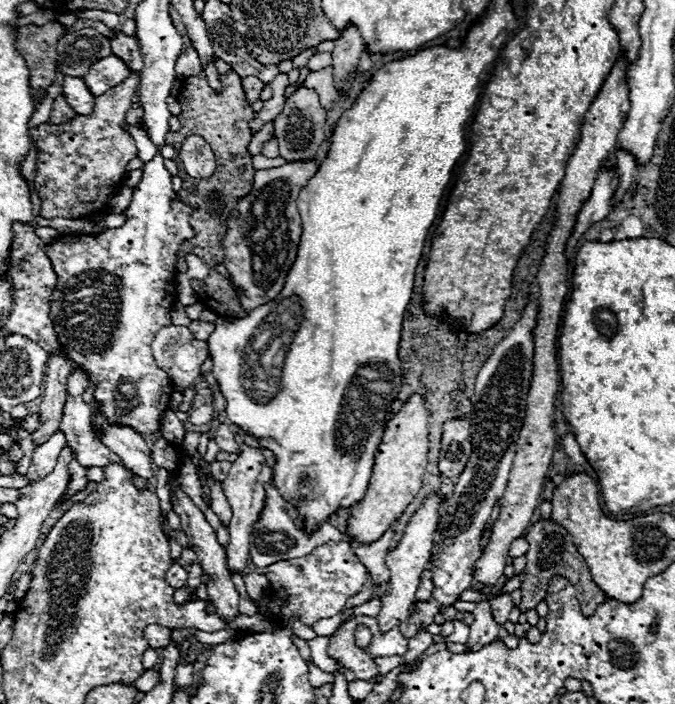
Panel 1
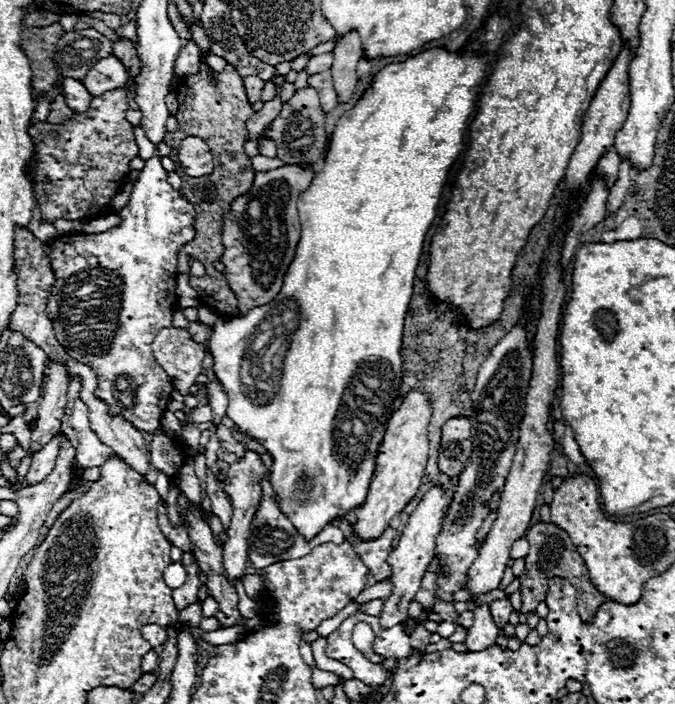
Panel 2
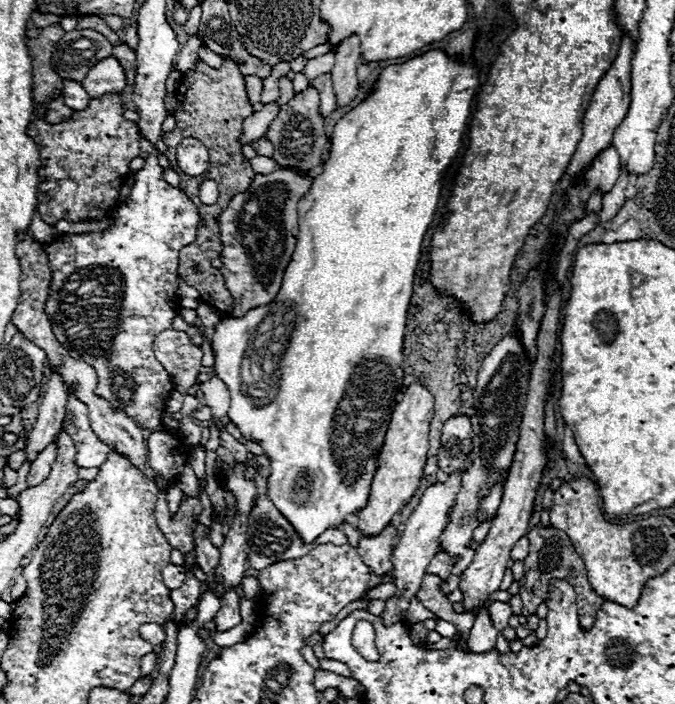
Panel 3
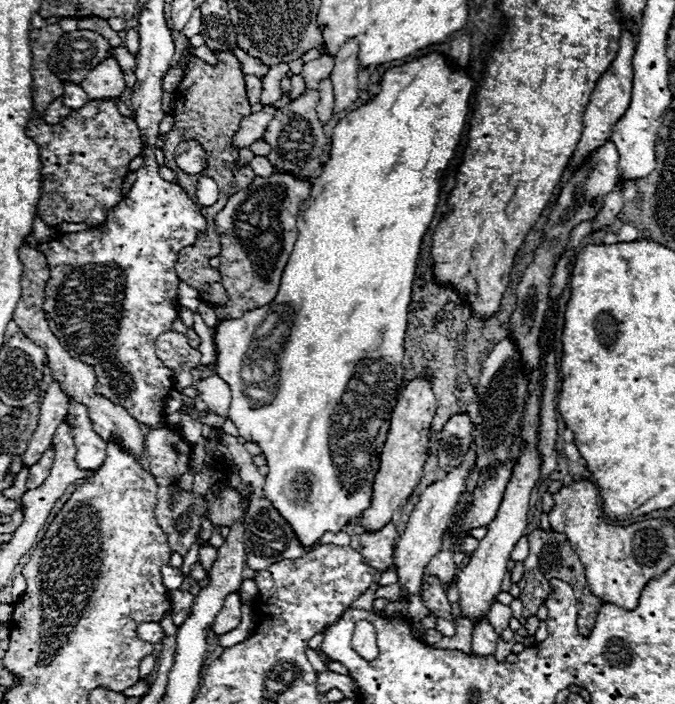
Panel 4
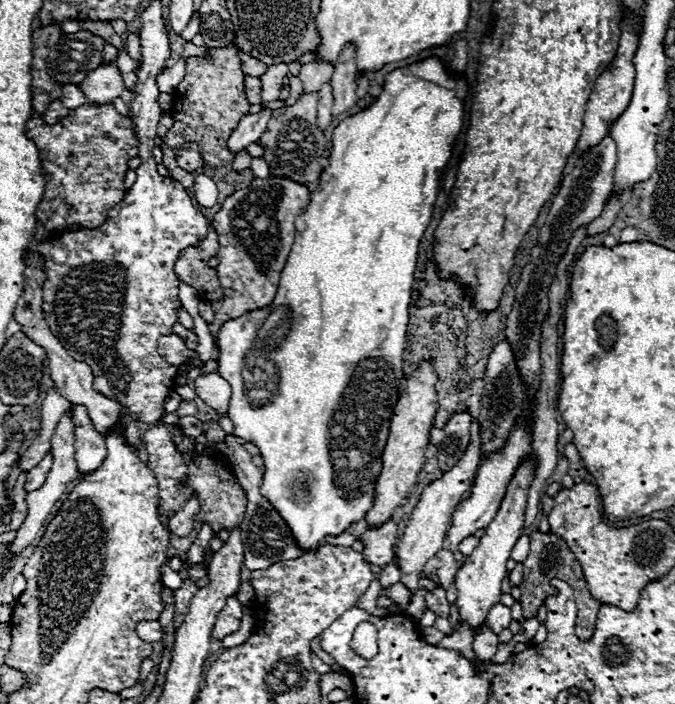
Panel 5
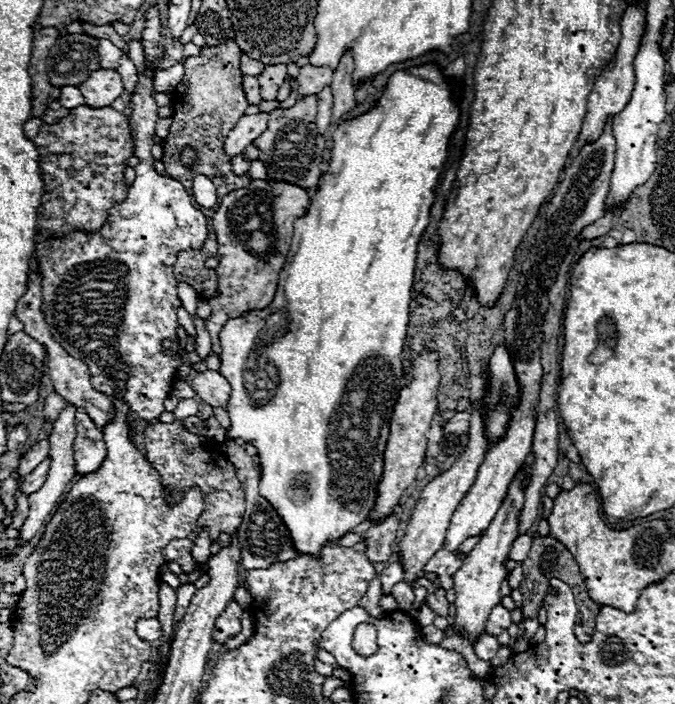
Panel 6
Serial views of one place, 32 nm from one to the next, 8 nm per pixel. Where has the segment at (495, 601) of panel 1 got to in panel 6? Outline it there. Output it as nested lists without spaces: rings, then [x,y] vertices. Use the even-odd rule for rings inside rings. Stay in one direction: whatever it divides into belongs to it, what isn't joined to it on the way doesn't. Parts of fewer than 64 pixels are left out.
[[[502,604],[494,606],[494,610],[488,614],[488,622],[486,622],[486,630],[494,636],[498,636],[500,632],[504,632],[508,626],[512,624],[510,620],[510,610],[504,608]]]

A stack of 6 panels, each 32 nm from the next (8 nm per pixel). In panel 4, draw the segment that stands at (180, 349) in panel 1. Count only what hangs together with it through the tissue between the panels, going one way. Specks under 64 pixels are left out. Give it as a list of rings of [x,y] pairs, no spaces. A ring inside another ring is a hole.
[[[180,332],[160,334],[156,340],[156,354],[168,370],[174,370],[174,388],[184,390],[194,384],[194,370],[200,368],[202,354],[188,344]]]

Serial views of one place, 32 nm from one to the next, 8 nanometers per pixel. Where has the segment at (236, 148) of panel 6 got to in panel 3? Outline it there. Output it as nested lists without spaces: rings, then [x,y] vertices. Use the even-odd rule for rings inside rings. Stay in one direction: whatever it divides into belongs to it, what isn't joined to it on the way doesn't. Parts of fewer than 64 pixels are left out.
[[[270,102],[270,104],[264,104],[264,108],[260,112],[254,112],[252,116],[248,116],[244,120],[242,144],[262,138],[266,134],[266,130],[268,130],[270,122],[278,116],[278,110],[280,110],[280,104],[278,102]]]

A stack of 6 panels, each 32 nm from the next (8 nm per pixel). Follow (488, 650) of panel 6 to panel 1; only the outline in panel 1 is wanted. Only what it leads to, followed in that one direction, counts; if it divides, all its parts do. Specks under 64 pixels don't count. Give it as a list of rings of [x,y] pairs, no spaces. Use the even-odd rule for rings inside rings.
[[[488,600],[478,602],[476,610],[472,614],[474,614],[474,624],[470,626],[470,638],[468,638],[466,646],[470,650],[478,650],[484,644],[490,644],[498,636],[498,624],[494,622]]]

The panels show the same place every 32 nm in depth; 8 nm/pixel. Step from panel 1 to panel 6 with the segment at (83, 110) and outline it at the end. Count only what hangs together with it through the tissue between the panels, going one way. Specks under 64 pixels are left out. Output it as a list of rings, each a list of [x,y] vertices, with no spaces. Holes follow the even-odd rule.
[[[64,86],[64,88],[62,88],[62,94],[60,94],[60,98],[58,98],[58,100],[60,100],[60,102],[62,102],[62,106],[66,106],[68,110],[72,110],[72,108],[78,108],[78,106],[86,104],[78,86]]]

